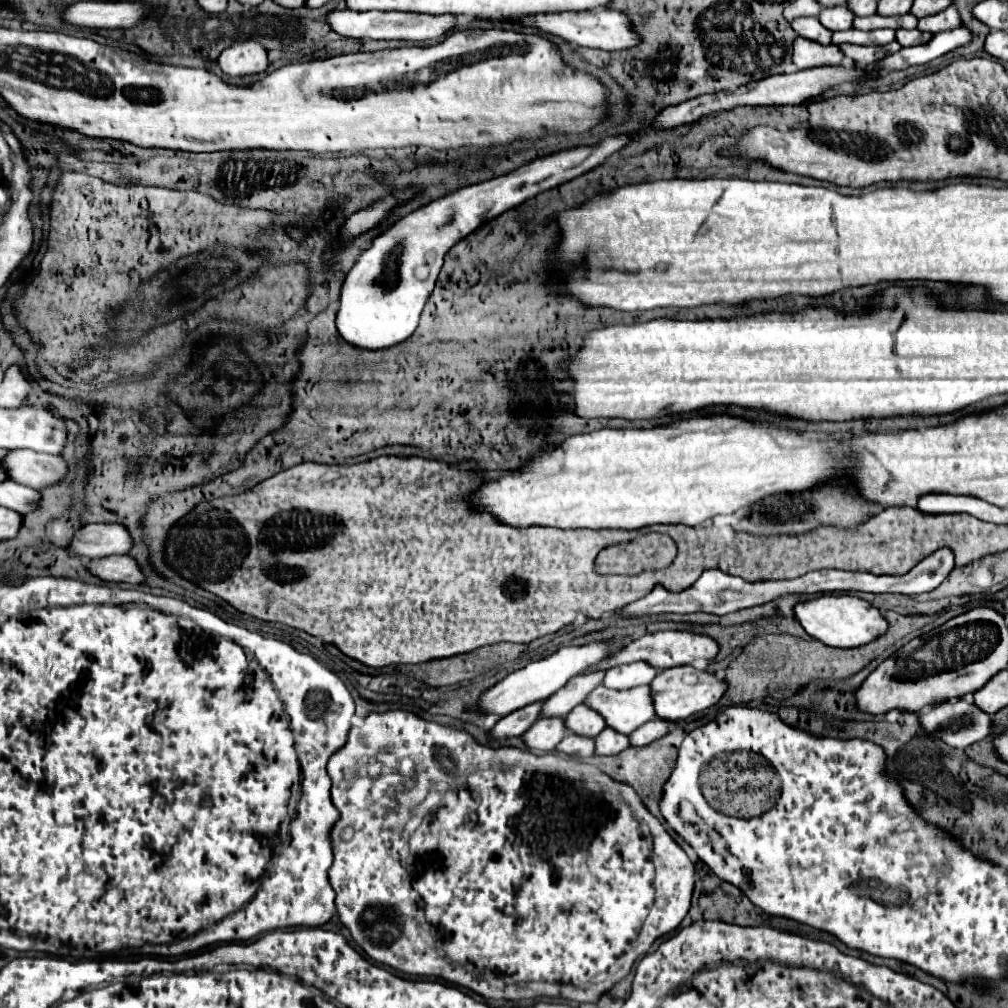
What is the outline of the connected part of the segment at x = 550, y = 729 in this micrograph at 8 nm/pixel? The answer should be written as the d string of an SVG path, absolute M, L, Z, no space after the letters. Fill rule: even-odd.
M535 722L525 734L523 734L523 742L529 750L533 752L553 752L555 746L561 742L563 734L567 730L563 730L563 722Z

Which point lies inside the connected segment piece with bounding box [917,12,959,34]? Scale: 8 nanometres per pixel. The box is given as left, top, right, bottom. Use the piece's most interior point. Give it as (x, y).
(932, 24)

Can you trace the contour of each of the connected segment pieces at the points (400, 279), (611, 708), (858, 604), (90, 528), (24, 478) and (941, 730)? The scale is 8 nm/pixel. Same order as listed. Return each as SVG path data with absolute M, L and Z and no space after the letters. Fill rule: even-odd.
M617 134L603 138L595 146L577 146L537 158L509 174L449 192L399 218L383 230L377 240L373 240L373 246L359 256L347 274L337 312L339 336L347 344L365 350L381 350L407 340L419 324L419 314L433 292L445 254L459 240L505 210L601 166L609 156L623 150L635 136L637 134Z
M597 686L587 694L583 704L603 716L607 728L629 736L633 730L655 718L649 686L635 690L607 690Z
M825 594L817 600L809 600L805 604L795 606L795 616L805 628L805 632L817 640L821 640L827 646L833 648L857 648L867 642L873 642L877 636L887 632L887 620L883 614L871 606L869 602L857 598L857 596L831 596Z
M85 524L69 544L69 552L79 558L103 558L107 554L127 554L131 538L121 524Z
M27 448L9 450L1 458L1 466L7 470L9 480L35 490L51 486L67 474L67 464L63 458Z
M957 698L953 702L943 702L939 706L933 706L927 714L921 714L921 724L923 728L933 734L935 738L943 740L951 748L967 748L985 736L991 734L991 718L983 710L979 710L975 704L967 704L963 698Z

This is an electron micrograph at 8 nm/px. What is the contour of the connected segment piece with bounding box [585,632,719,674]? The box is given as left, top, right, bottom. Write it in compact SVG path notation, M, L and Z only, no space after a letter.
M655 632L655 634L645 634L633 642L629 642L627 646L623 646L621 650L617 650L615 654L609 654L605 660L597 662L595 666L587 668L585 674L589 672L605 672L609 668L621 666L621 664L631 664L631 662L647 662L651 666L655 666L657 670L665 670L665 668L673 668L673 666L685 666L685 664L693 664L695 660L707 658L713 660L719 652L719 646L713 638L709 636L699 636L699 634L689 634L689 632Z

